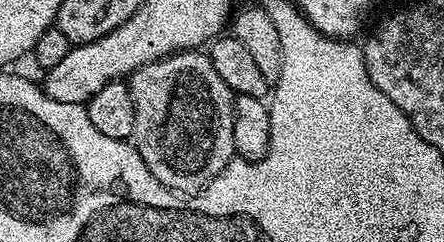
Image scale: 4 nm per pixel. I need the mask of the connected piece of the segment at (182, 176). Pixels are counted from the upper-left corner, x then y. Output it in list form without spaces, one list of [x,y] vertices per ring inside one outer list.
[[[185,51],[151,61],[141,69],[134,70],[127,78],[127,83],[134,99],[134,131],[130,141],[158,183],[173,191],[199,191],[234,160],[234,94],[230,87],[226,87],[226,83],[222,83],[218,71],[214,71],[207,52]]]

